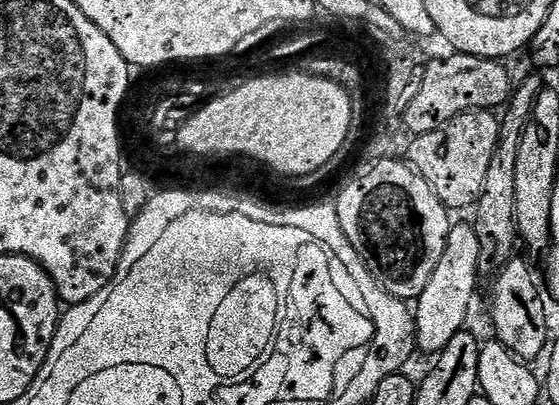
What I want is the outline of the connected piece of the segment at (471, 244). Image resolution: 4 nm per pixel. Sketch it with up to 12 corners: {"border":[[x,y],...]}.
{"border":[[457,222],[414,303],[416,345],[465,330],[480,275],[478,233]]}

